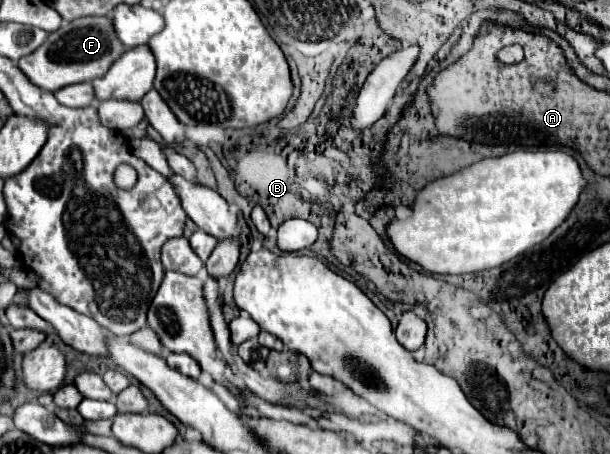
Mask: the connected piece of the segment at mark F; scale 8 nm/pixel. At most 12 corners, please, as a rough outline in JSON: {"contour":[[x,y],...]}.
{"contour":[[107,16],[63,22],[17,66],[43,90],[91,82],[125,52]]}

